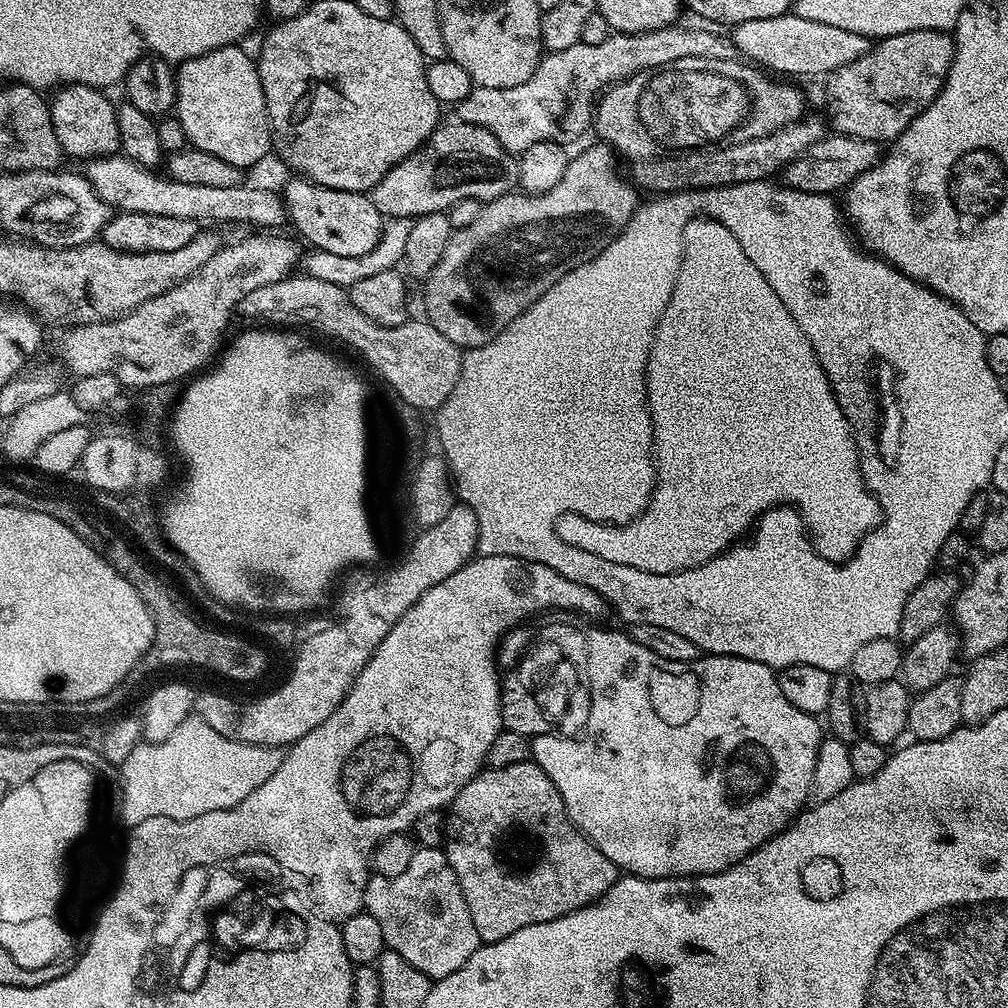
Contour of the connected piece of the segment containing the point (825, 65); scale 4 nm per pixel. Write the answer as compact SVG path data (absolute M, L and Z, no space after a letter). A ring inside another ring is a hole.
M795 14L747 20L731 29L730 39L733 49L745 61L784 78L827 77L842 66L862 58L862 54L866 54L870 47L869 37L854 34L854 30L826 26L826 22L810 22L810 18L802 18Z

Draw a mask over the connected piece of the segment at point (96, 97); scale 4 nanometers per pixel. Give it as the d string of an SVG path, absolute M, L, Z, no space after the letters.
M70 84L61 87L56 94L50 100L52 125L58 134L60 145L69 157L91 158L103 152L112 154L119 149L117 109L114 104L112 108L111 102L104 97L105 93L101 89L92 88L88 84Z

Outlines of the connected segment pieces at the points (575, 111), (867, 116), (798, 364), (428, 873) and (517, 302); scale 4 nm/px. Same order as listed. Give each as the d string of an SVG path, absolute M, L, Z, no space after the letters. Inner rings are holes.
M574 46L565 50L543 55L534 73L526 78L526 82L512 87L482 87L475 85L462 103L456 106L457 116L463 123L480 125L490 130L499 140L499 144L513 154L519 154L535 142L554 141L556 143L569 143L582 135L591 127L594 118L594 99L596 93L604 88L604 80L586 80L586 76L574 76ZM584 84L584 94L578 94L578 86Z
M910 30L892 37L896 50L890 54L892 58L886 56L886 66L882 66L886 76L884 86L878 86L882 92L876 96L880 106L872 108L870 112L864 110L862 114L856 114L854 110L842 110L842 118L838 118L838 122L830 122L839 135L877 142L895 141L911 126L912 119L919 116L943 90L956 49L953 37L947 31L938 30Z
M718 225L714 250L706 252L704 248L702 256L696 258L694 262L688 262L696 264L692 272L688 270L688 276L698 276L698 286L694 294L690 286L684 286L684 300L682 296L672 296L672 308L668 307L668 316L664 316L664 324L660 324L660 336L656 336L656 352L652 352L652 412L656 412L656 436L660 440L660 492L656 492L656 504L652 504L652 512L648 512L648 516L644 516L640 524L632 524L632 528L620 528L620 532L616 532L616 528L600 528L595 522L588 524L588 520L579 520L577 516L564 516L555 532L556 539L566 546L586 550L586 554L598 554L598 558L606 558L606 562L618 562L618 566L630 566L634 570L669 576L702 566L737 543L759 521L763 512L777 505L789 505L800 513L812 546L821 558L833 562L851 560L861 540L880 524L882 513L880 503L876 501L864 483L864 475L860 473L860 451L856 448L856 436L848 425L846 414L838 406L830 382L814 354L814 346L810 346L810 338L802 334L802 326L798 326L798 322L790 318L790 310L782 306L782 298L778 298L778 294L770 290L770 282L766 282L766 278L758 274L758 266L754 266L754 262L746 258L746 250L738 246L738 238L734 238L734 234L726 230L726 226Z
M417 847L410 859L410 866L398 877L382 877L373 875L364 887L364 908L382 926L382 938L391 951L397 952L410 966L422 970L429 980L435 982L454 974L481 946L478 930L474 930L474 918L470 918L470 906L466 906L466 898L462 894L462 886L454 874L454 870L446 855L439 847ZM396 888L408 888L404 896L396 897ZM412 888L424 888L424 893L415 892Z
M603 142L595 143L585 152L569 159L566 174L562 174L558 186L554 186L549 192L519 194L520 196L509 194L489 200L481 207L478 218L470 222L470 226L453 231L438 266L434 266L423 288L425 287L424 308L428 311L428 323L435 326L457 348L481 348L490 343L507 324L521 316L551 284L558 282L558 278L562 278L570 265L575 266L591 260L605 238L618 235L628 225L638 207L637 189L625 177L625 181L620 177L620 172L616 169L617 153Z

